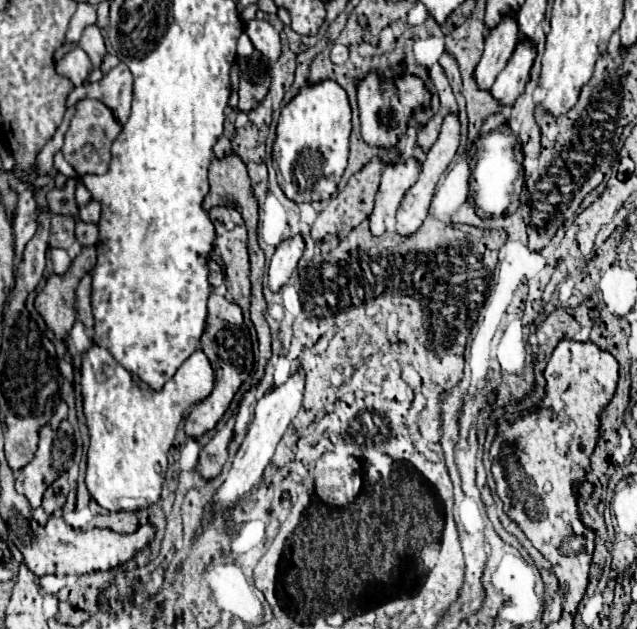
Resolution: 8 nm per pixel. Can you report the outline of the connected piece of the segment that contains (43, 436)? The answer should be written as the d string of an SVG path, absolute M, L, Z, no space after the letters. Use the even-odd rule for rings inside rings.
M64 419L58 429L52 429L50 425L40 427L40 445L34 455L34 459L20 469L20 475L16 477L16 491L22 493L32 507L38 507L42 501L42 493L46 487L56 481L64 471L72 467L72 457L74 457L74 431L72 425Z

